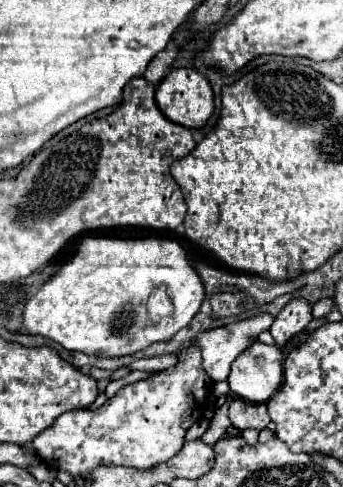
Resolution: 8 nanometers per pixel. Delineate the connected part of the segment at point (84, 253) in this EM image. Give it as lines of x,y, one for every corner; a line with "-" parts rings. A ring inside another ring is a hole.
88,236
80,242
76,256
64,264
40,290
28,300
24,308
24,330
28,334
40,334
50,338
72,352
96,354
96,356
126,356
148,348
154,342
168,342
180,328
188,326
200,310
204,300
204,284
198,272
188,264
184,248
176,240
168,238
142,238
142,240
120,240
120,238
94,238
-
154,288
166,288
174,304
172,316
162,318
156,326
146,328
146,300

